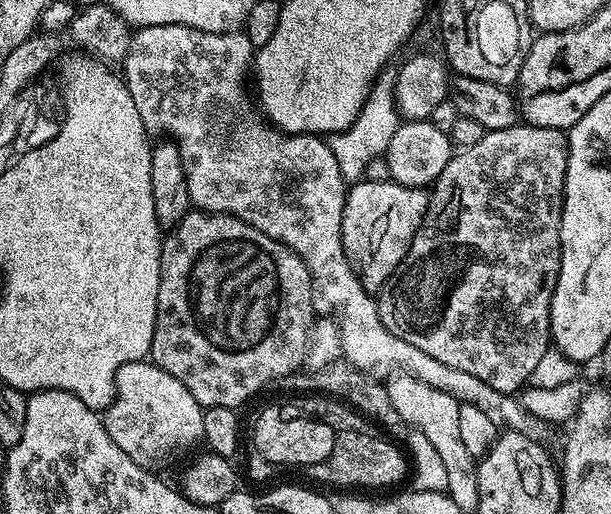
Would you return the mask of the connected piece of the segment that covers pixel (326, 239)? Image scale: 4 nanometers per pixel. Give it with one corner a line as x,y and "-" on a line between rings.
152,25
137,28
131,34
124,60
126,88
132,93
132,101
136,101
146,134
151,137
162,135
158,137
165,137
178,147
191,204
200,211
236,217
280,241
301,257
314,286
315,312
322,317
333,316
336,320
342,340
342,359
351,367
375,376
411,375
424,381
424,385
432,385
432,389
440,389
440,393
448,393
448,397
459,404
476,405
476,409
481,409
499,429
519,431
529,439
541,440
544,424
525,411
514,395
500,393
500,389
492,389
492,385
480,381
480,377
472,377
472,373
464,373
464,369
452,369
452,365
444,365
444,361
436,361
436,357
420,353
416,345
408,345
408,341
400,341
400,337
388,333
384,321
380,321
375,296
362,288
344,253
342,214
348,183
340,173
330,144
316,135
289,135
264,118
255,100
250,100
251,88
250,91
246,88
246,82
249,79
251,82
255,63
256,49
238,29
210,33
184,25

